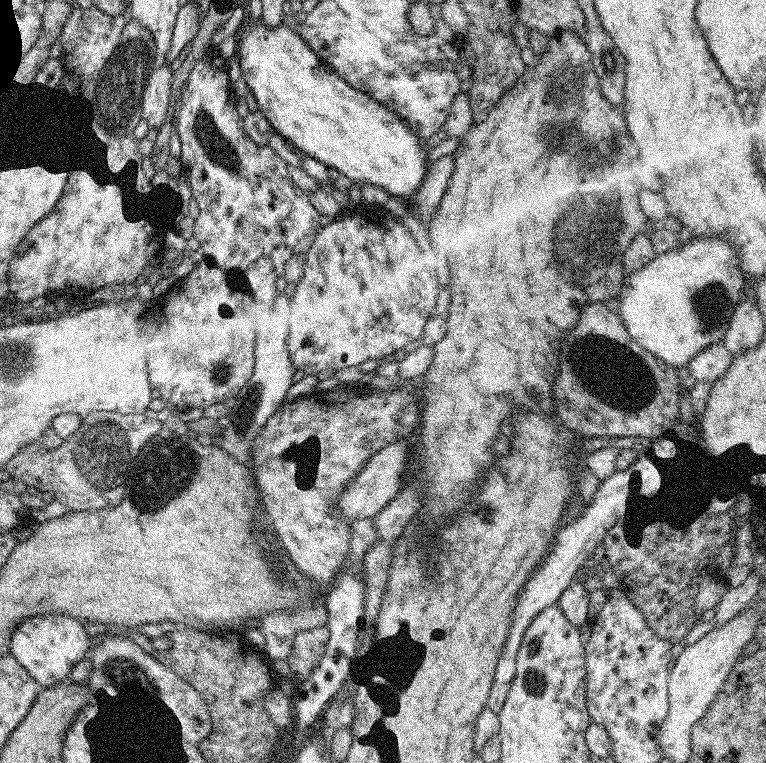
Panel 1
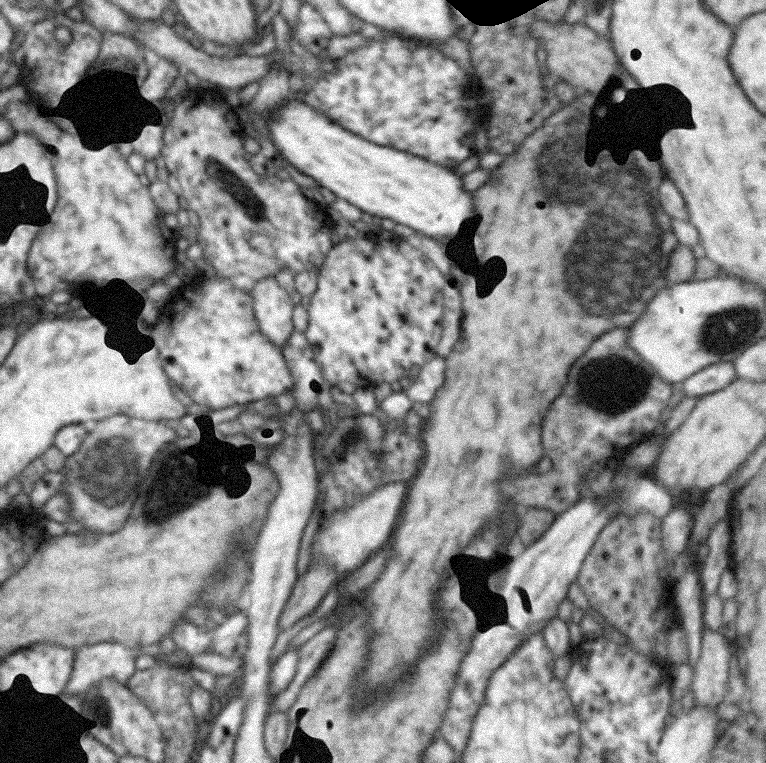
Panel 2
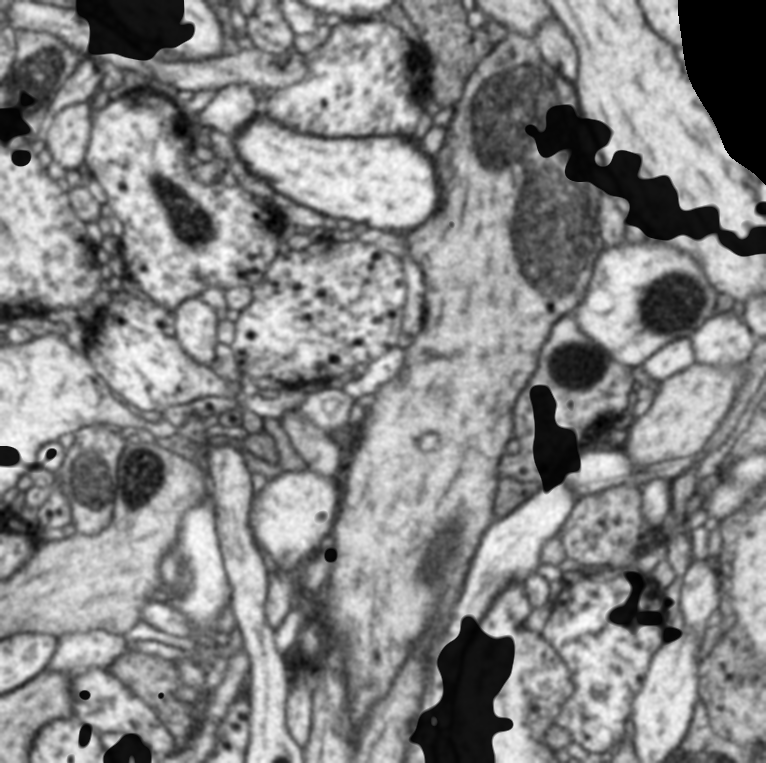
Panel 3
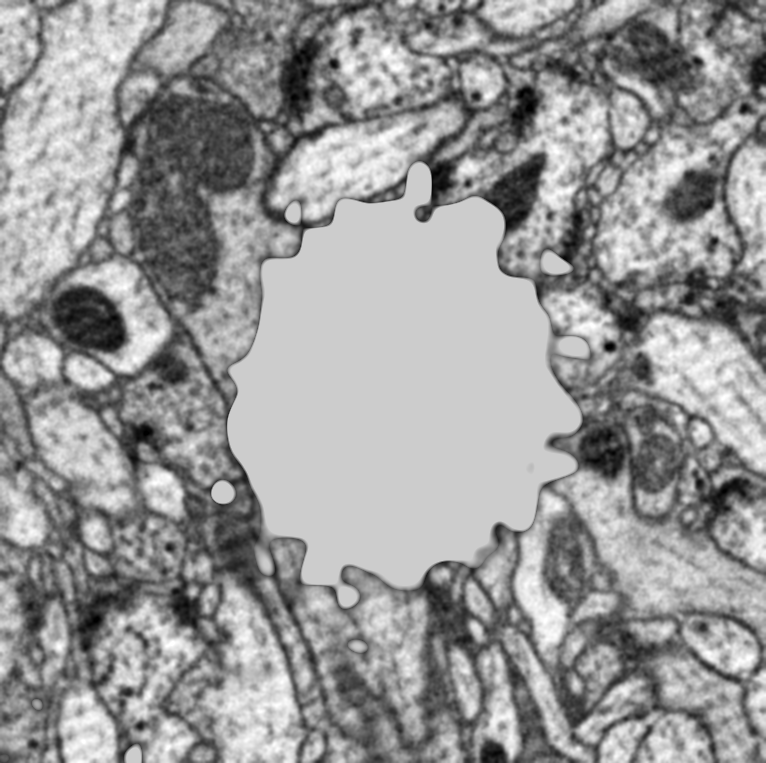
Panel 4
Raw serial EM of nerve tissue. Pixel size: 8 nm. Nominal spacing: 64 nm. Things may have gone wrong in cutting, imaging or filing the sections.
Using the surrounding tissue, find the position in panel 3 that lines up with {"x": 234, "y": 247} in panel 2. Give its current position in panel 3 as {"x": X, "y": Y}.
{"x": 162, "y": 259}

